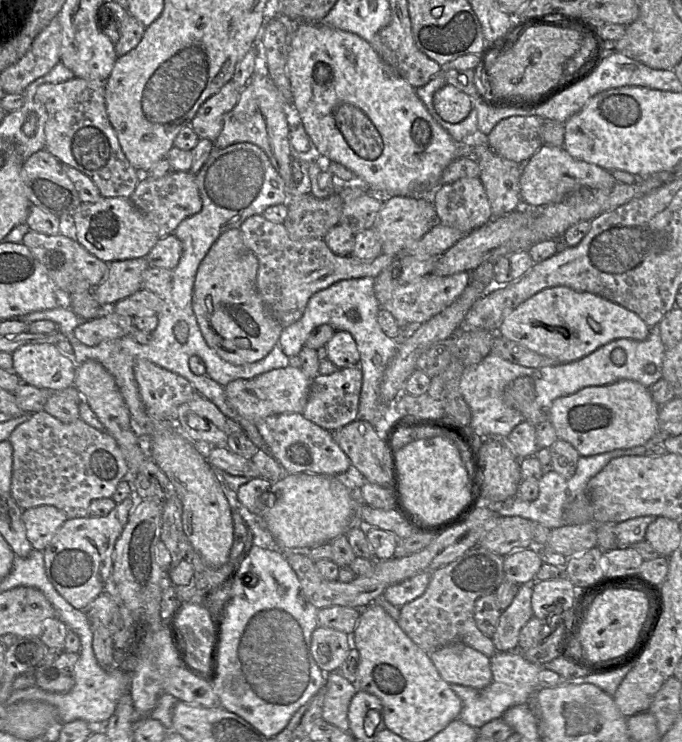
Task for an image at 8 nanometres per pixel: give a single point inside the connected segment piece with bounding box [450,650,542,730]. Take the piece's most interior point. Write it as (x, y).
(514, 679)

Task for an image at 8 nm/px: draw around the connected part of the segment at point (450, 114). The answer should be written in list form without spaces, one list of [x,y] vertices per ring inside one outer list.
[[[445,85],[434,94],[433,105],[444,121],[457,124],[469,116],[475,100],[452,85]]]

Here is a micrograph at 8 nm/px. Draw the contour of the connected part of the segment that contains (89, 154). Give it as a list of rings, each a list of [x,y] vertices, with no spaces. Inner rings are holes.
[[[73,77],[62,83],[45,83],[37,88],[34,98],[48,113],[45,126],[46,150],[64,165],[89,176],[103,197],[129,198],[142,174],[125,156],[109,121],[105,82]]]

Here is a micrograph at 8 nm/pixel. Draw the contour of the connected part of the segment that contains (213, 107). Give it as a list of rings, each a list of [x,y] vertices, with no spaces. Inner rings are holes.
[[[230,80],[200,106],[190,123],[199,139],[215,142],[223,127],[224,117],[237,104],[240,92]]]

